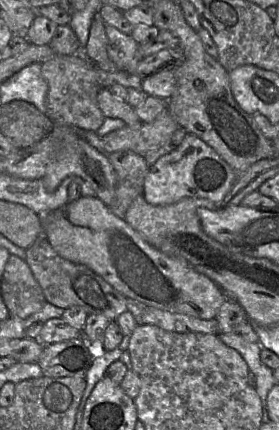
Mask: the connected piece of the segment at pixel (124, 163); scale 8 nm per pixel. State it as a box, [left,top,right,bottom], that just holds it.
[108,151,149,218]

